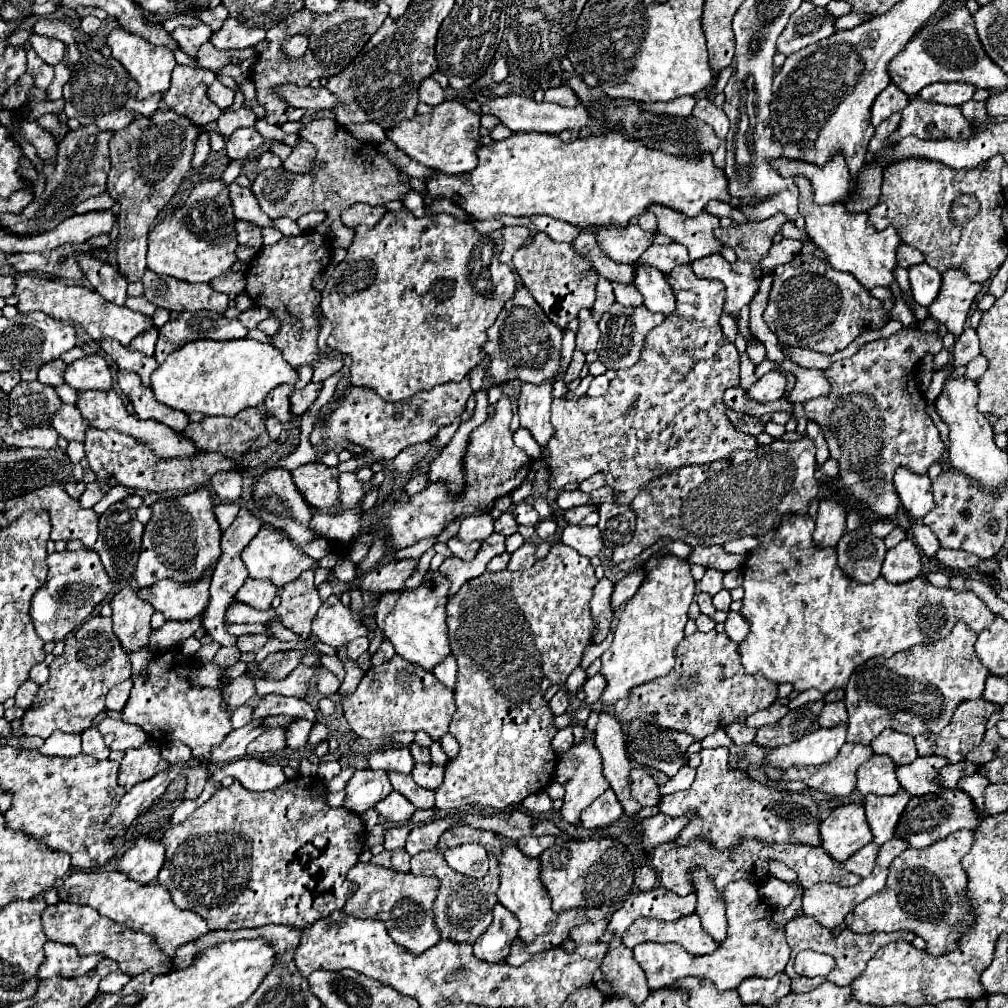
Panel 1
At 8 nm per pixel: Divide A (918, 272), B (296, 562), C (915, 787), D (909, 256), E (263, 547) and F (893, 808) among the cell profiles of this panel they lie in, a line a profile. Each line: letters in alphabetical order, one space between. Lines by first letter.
A
B E
C
D
F

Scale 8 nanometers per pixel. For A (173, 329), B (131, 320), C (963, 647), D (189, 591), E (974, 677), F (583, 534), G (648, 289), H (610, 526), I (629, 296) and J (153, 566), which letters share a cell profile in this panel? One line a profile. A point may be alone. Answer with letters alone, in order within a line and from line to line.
A
B
C E
D
F
G
H
I
J

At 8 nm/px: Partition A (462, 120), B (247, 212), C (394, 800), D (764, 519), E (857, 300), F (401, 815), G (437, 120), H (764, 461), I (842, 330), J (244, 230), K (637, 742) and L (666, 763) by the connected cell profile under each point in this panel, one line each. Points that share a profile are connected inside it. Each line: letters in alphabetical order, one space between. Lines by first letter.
A G
B
C F
D H
E I
J
K L

